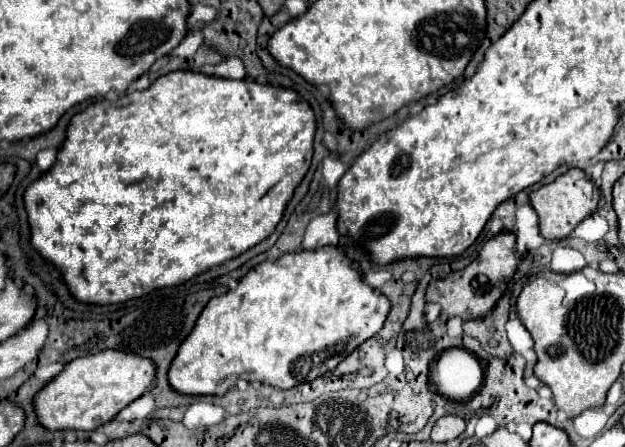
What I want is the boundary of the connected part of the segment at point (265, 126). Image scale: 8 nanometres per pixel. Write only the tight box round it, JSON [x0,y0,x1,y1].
[24,70,316,304]

